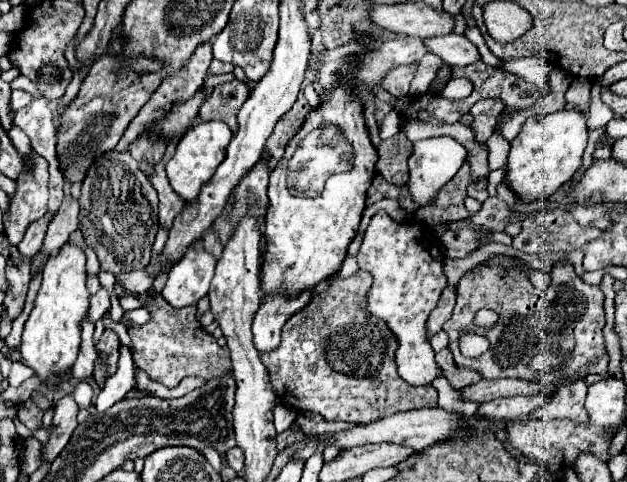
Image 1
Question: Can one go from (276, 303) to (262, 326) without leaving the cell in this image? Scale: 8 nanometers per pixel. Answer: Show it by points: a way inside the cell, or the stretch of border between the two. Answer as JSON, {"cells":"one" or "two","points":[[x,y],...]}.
{"cells":"one","points":[[264,313]]}

